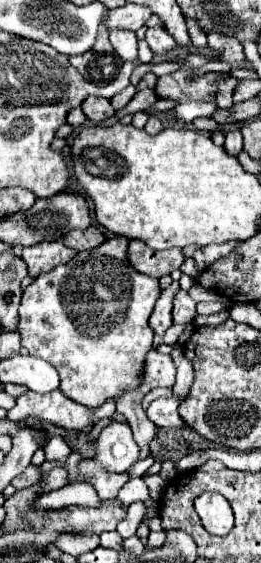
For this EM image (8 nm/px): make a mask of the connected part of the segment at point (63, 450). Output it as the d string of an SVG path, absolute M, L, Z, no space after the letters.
M54 435L50 437L50 441L44 445L44 453L46 453L46 461L56 461L60 465L64 465L64 461L68 459L68 455L72 453L70 445L64 441L64 437Z

